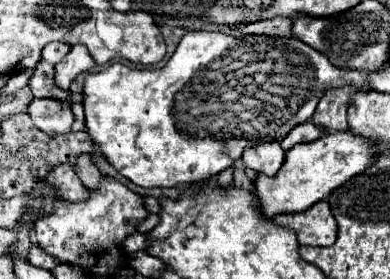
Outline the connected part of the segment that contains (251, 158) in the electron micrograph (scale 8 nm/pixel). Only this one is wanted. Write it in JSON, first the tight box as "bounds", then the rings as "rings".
{"bounds":[242,141,284,177],"rings":[[[268,141],[262,145],[248,147],[242,155],[242,161],[246,167],[250,167],[258,173],[274,177],[276,171],[280,169],[282,161],[284,161],[284,151],[282,151],[278,141]]]}

